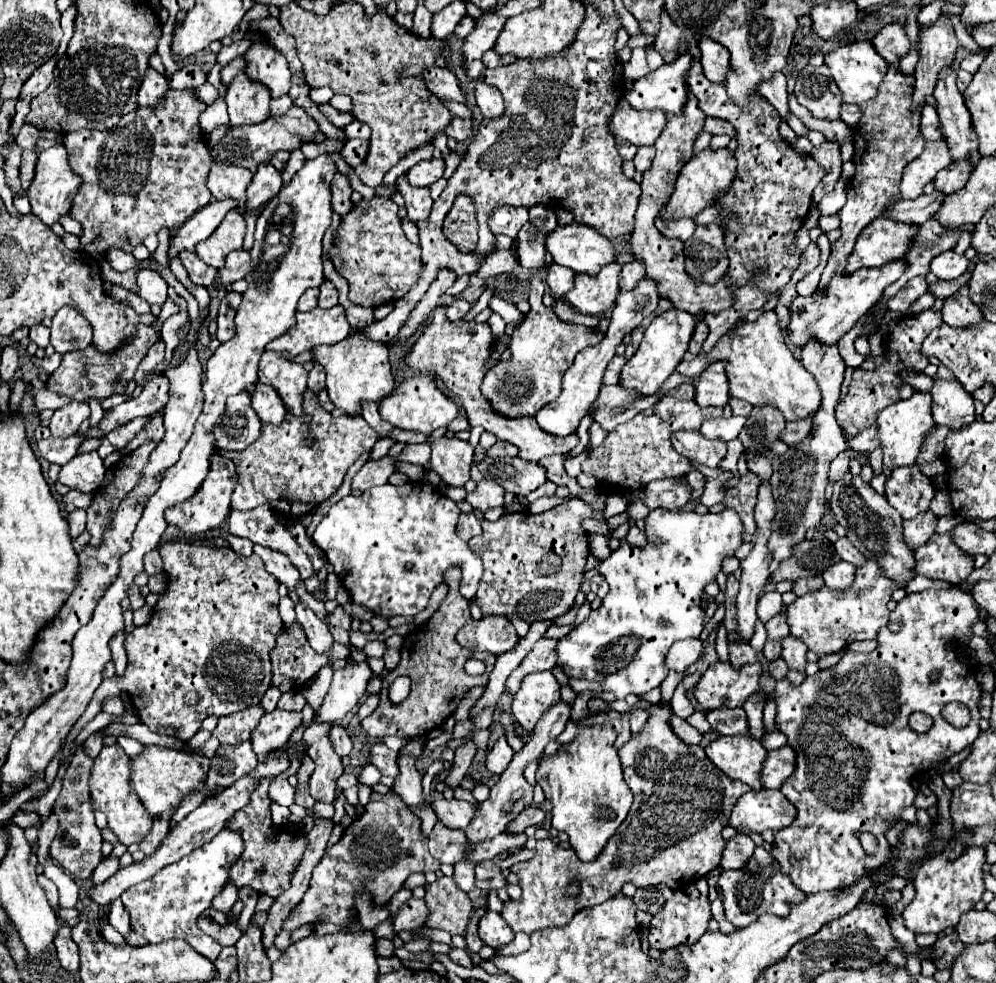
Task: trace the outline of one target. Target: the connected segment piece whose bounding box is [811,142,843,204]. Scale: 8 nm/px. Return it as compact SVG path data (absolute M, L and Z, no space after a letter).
M825 142L821 148L813 148L811 152L813 160L825 170L825 176L821 178L819 186L813 190L813 200L815 204L819 204L819 200L831 192L835 188L835 184L839 182L841 178L841 152L839 152L839 146L835 142Z

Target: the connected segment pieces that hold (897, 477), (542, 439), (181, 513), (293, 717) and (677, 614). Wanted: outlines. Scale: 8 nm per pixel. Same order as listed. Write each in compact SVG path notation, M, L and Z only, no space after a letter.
M917 466L897 468L885 486L887 502L903 518L915 518L917 514L925 512L929 508L935 492L937 490L931 484L931 480L927 476L923 476Z
M437 306L433 310L431 318L427 320L423 334L417 338L411 352L403 358L403 366L413 368L419 374L433 372L433 376L443 382L447 394L461 402L461 406L467 412L471 426L483 426L487 432L493 432L499 440L515 444L519 448L519 456L523 460L539 462L539 458L545 458L545 456L551 456L551 454L565 454L565 452L573 450L579 442L577 434L571 434L571 436L565 436L565 438L553 436L553 434L541 430L537 426L535 418L529 418L529 416L509 418L509 416L499 414L491 408L491 402L481 392L481 382L483 382L483 376L489 370L485 364L491 358L493 346L495 346L495 336L491 332L489 324L475 322L475 320L451 322L447 318L447 306Z
M215 456L211 462L209 476L205 478L203 486L197 490L195 498L191 498L191 502L185 502L183 506L173 506L171 510L167 510L165 518L169 524L177 526L187 538L217 530L217 528L221 528L221 524L227 520L227 516L231 512L231 494L233 494L235 486L237 486L237 470L235 470L233 462L227 458Z
M275 708L273 712L265 714L261 718L259 726L255 728L255 734L251 734L251 744L253 744L255 754L271 752L271 750L283 746L283 742L289 740L291 732L301 722L303 722L301 712L289 712L289 710Z
M655 508L649 512L645 524L647 546L639 548L623 542L607 560L601 562L599 570L611 588L603 598L601 608L593 610L585 622L557 642L557 666L569 678L597 682L601 684L601 692L611 692L619 700L661 686L669 672L665 666L665 654L675 640L699 638L705 626L705 610L701 606L705 586L717 580L717 574L723 570L723 560L735 556L737 548L743 544L743 522L731 508L717 514Z

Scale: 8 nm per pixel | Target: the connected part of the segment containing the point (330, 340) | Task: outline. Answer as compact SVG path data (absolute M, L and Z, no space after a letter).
M341 304L329 310L313 308L309 312L297 312L297 324L291 328L291 332L271 342L269 350L289 352L289 358L295 358L297 354L319 344L337 344L349 334L351 326Z

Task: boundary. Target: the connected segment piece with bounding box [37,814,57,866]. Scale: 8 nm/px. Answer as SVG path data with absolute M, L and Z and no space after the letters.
M51 814L45 822L43 822L43 826L41 826L41 830L39 830L39 842L37 842L37 856L39 856L39 864L43 864L45 866L45 862L51 858L49 856L49 846L51 846L51 840L55 838L55 834L57 834L57 818L55 818L55 814Z

